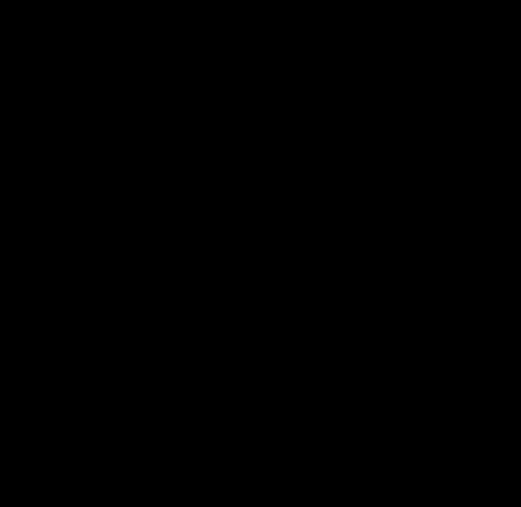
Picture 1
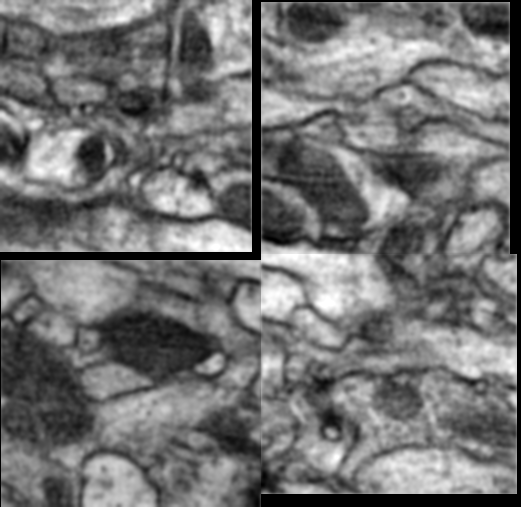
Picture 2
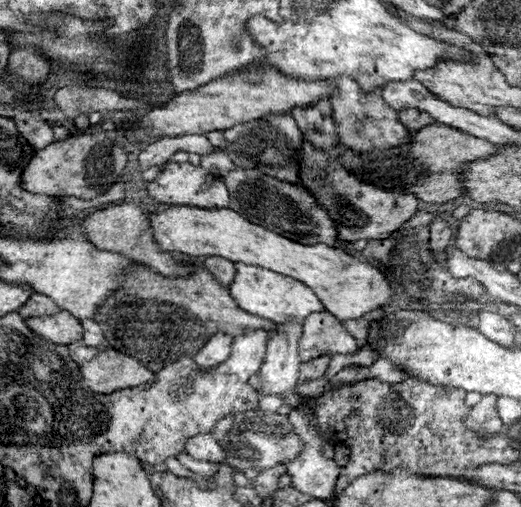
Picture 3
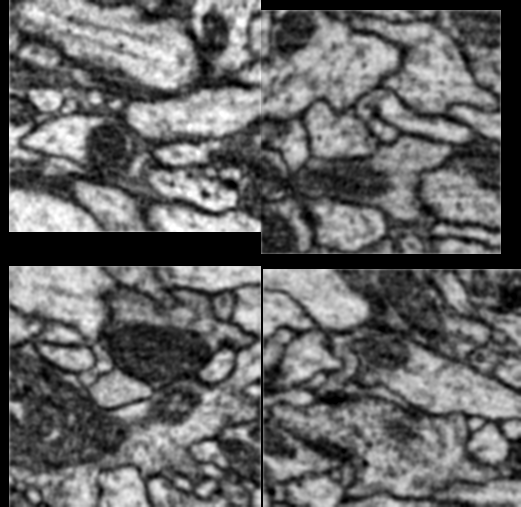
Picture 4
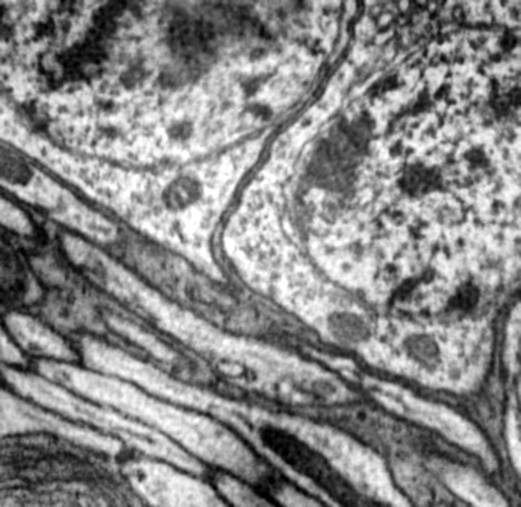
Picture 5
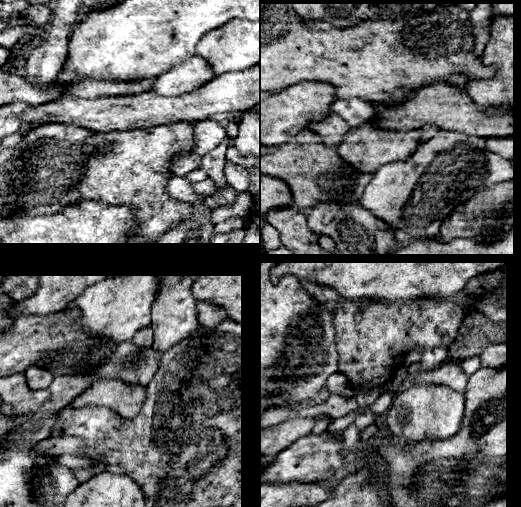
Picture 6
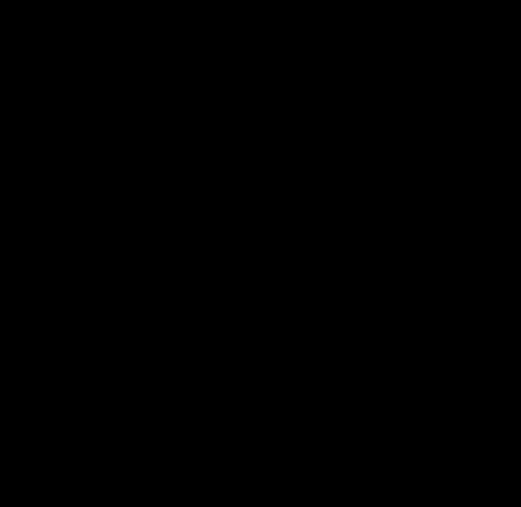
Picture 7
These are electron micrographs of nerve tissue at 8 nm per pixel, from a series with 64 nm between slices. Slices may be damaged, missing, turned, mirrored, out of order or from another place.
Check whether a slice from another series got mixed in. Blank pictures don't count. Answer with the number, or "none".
5

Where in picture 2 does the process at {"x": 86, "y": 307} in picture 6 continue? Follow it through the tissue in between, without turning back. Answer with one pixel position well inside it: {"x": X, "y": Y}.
{"x": 78, "y": 282}

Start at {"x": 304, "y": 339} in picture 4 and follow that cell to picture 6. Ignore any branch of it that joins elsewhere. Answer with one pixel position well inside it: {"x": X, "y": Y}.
{"x": 187, "y": 77}

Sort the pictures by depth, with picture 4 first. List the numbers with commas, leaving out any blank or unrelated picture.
4, 3, 2, 6

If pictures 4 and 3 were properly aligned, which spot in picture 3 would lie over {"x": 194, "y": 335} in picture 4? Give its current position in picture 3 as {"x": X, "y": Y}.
{"x": 186, "y": 308}

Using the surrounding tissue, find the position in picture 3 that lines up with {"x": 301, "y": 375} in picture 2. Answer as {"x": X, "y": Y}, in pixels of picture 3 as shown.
{"x": 311, "y": 385}

